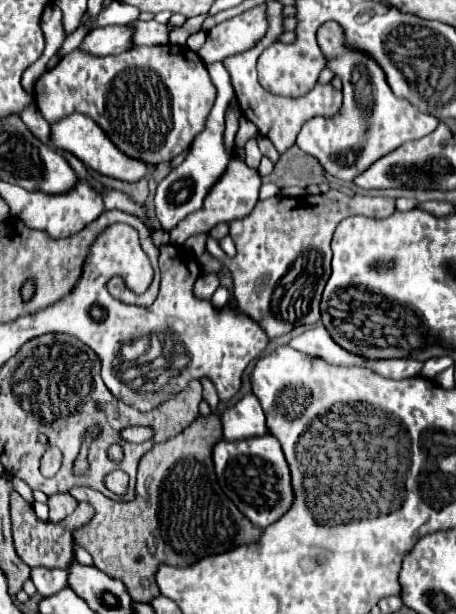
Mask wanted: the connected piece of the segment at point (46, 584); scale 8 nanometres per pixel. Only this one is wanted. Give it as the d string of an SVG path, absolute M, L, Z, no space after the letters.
M34 568L30 574L36 590L42 596L54 596L56 592L68 588L68 570L50 570L50 568Z

